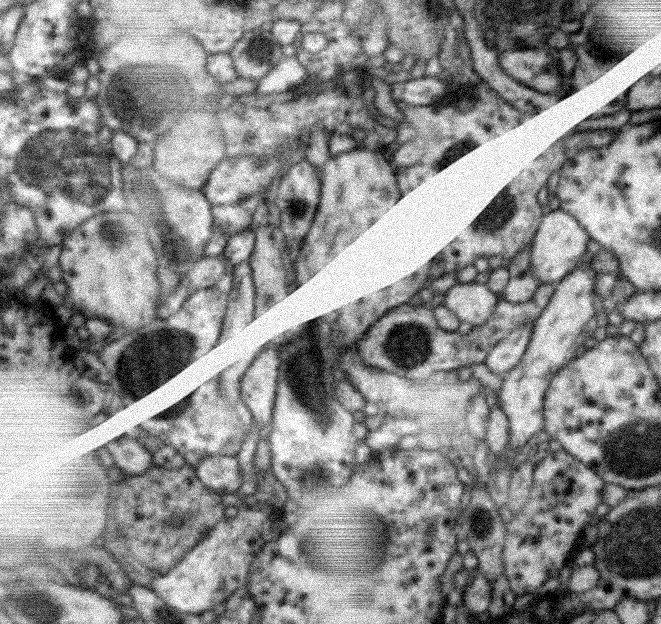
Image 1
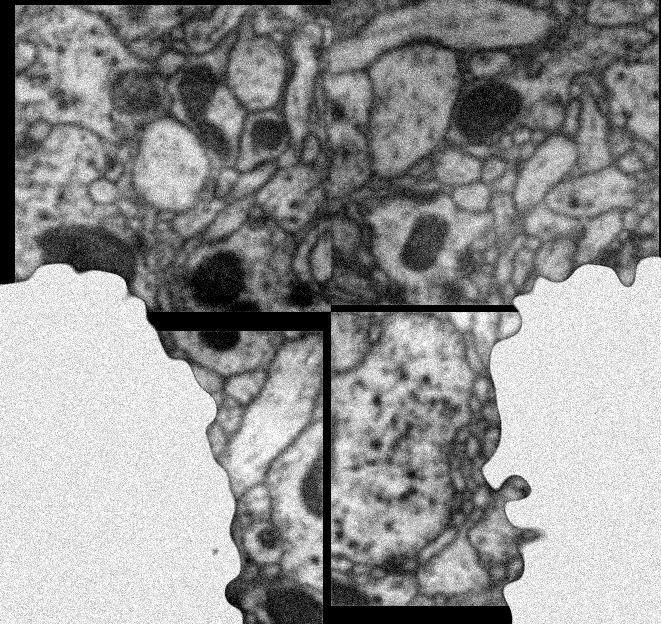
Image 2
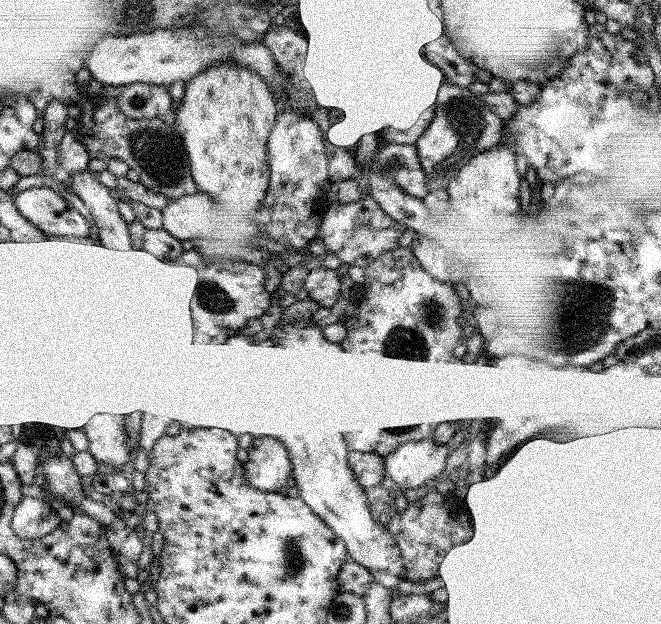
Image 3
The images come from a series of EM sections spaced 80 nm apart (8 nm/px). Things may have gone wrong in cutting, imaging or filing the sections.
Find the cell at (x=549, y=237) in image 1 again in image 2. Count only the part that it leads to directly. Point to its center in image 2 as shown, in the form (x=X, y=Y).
(x=559, y=155)

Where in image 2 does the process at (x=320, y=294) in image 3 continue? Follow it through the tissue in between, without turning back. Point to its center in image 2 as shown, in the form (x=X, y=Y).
(x=329, y=254)

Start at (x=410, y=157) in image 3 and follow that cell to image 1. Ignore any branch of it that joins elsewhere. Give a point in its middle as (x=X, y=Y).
(x=229, y=221)

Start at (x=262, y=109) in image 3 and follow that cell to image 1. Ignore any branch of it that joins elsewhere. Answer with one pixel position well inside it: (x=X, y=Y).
(x=358, y=209)

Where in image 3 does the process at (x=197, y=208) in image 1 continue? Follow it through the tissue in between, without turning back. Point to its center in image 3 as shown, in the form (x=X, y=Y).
(x=461, y=127)

